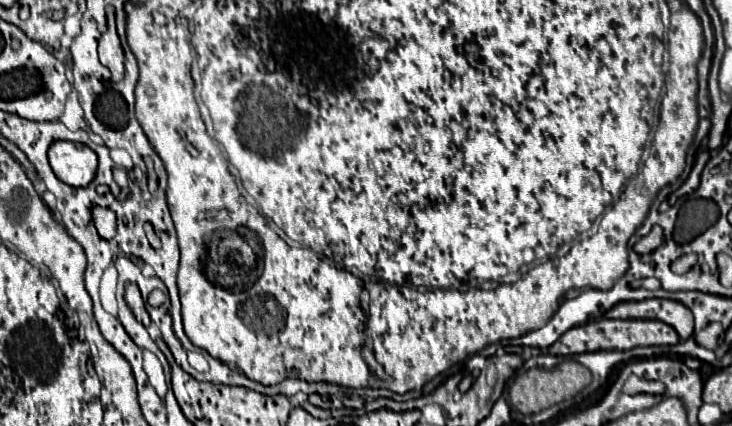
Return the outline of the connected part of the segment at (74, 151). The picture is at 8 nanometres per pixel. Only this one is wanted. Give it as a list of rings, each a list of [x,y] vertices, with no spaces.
[[[54,142],[48,150],[48,158],[54,174],[68,186],[84,188],[96,176],[98,156],[86,144]]]

